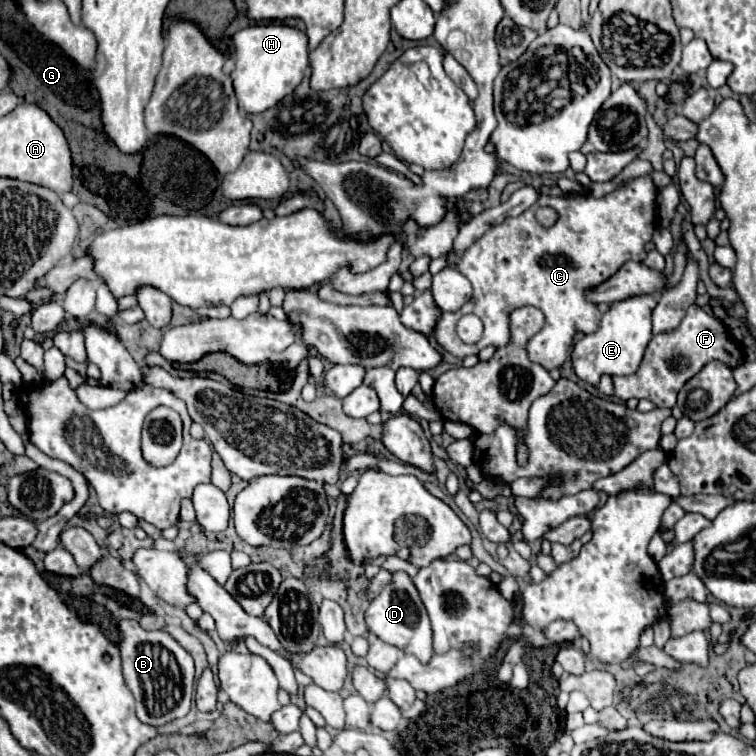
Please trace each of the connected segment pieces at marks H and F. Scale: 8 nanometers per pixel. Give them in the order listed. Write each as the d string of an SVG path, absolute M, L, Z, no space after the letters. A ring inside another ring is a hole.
M255 24L241 28L235 34L235 70L231 72L235 94L239 96L239 110L247 114L259 114L275 106L287 94L291 94L305 76L309 66L307 36L291 26L283 24Z
M691 306L677 330L667 334L657 334L649 340L643 362L639 370L631 376L615 376L615 396L621 400L647 398L657 408L673 408L679 390L711 360L721 360L729 368L743 364L743 348L733 340L729 328L715 316L703 312L699 306Z

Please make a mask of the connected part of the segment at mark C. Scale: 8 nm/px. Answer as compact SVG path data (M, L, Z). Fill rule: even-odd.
M645 176L631 180L627 186L621 186L619 190L615 190L603 198L593 198L589 194L579 194L575 198L541 194L541 198L531 208L527 208L521 216L507 218L503 224L497 224L491 230L487 230L469 250L465 250L465 254L459 260L461 274L469 274L469 282L473 286L473 296L457 312L441 312L441 318L437 320L437 326L433 330L437 344L445 352L449 352L461 360L465 356L477 354L485 346L495 346L495 348L505 346L509 340L509 312L515 308L521 308L521 306L535 306L545 314L545 326L527 342L527 354L533 362L541 364L547 372L551 372L553 368L559 368L571 350L573 336L577 332L591 334L599 328L603 314L597 304L593 304L585 298L587 290L593 290L595 286L603 284L625 262L629 262L629 260L643 262L643 258L647 256L643 246L653 238L653 232L657 230L655 198L657 198L657 188ZM543 206L557 210L559 216L553 226L541 226L537 222L535 212ZM463 314L479 316L485 326L483 338L473 346L465 344L455 332L455 326Z

